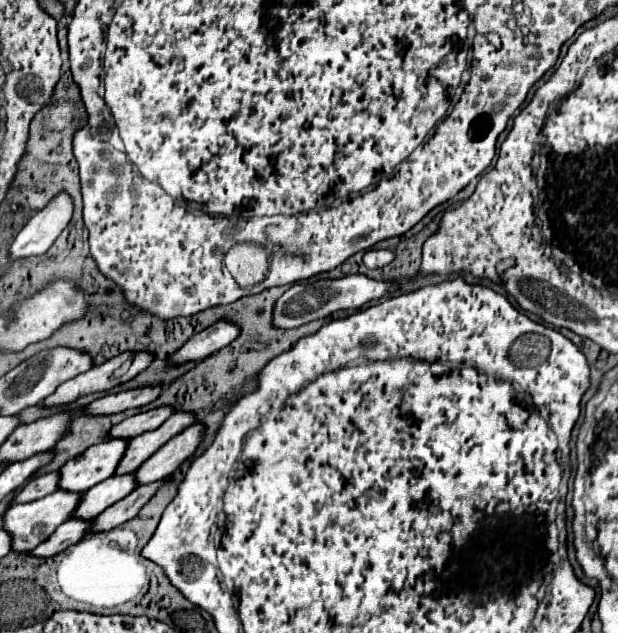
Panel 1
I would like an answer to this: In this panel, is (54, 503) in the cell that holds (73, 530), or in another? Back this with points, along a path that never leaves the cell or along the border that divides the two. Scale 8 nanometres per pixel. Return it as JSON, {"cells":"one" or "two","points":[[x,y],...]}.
{"cells":"two","points":[[27,553],[40,545],[42,541],[45,541],[49,534],[54,533],[57,526],[60,526],[65,520],[69,520]]}

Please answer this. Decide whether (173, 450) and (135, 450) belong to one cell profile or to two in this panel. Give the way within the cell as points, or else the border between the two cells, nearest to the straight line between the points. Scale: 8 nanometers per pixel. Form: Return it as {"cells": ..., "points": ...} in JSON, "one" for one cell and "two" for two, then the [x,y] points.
{"cells":"two","points":[[133,473],[136,472],[136,469],[144,461],[148,460],[148,457],[152,457],[162,445],[171,441],[172,437],[175,437],[194,423]]}

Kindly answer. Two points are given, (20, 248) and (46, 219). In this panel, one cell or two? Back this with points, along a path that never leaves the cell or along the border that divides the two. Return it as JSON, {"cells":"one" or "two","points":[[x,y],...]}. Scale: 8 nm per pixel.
{"cells":"one","points":[[19,247]]}

